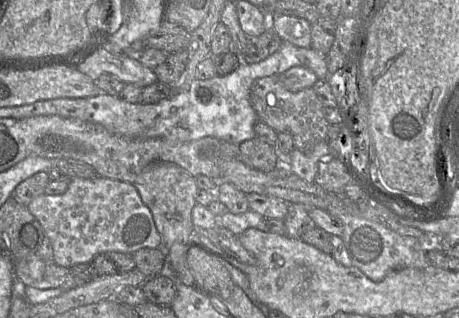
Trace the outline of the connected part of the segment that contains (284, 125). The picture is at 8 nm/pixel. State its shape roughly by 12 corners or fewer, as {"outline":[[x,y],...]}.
{"outline":[[278,75],[256,79],[258,120],[311,153],[329,123],[312,87],[287,90]]}

